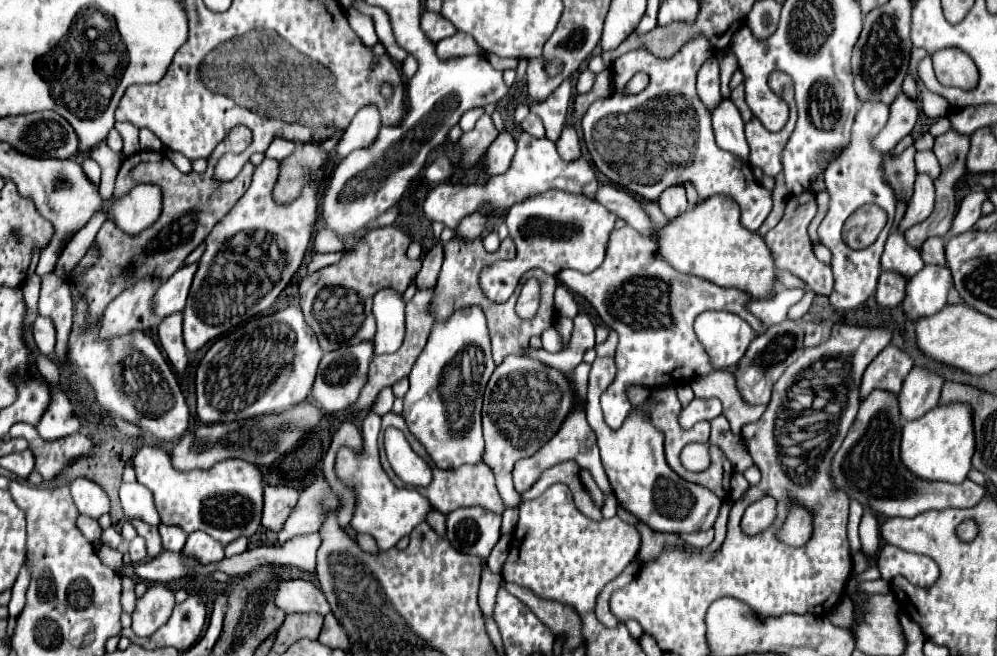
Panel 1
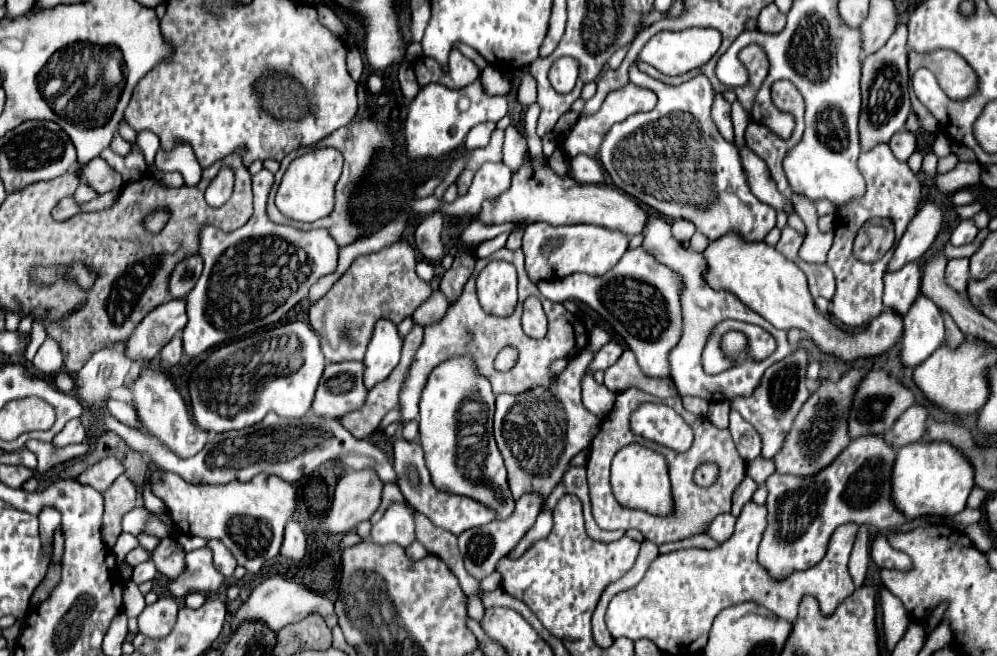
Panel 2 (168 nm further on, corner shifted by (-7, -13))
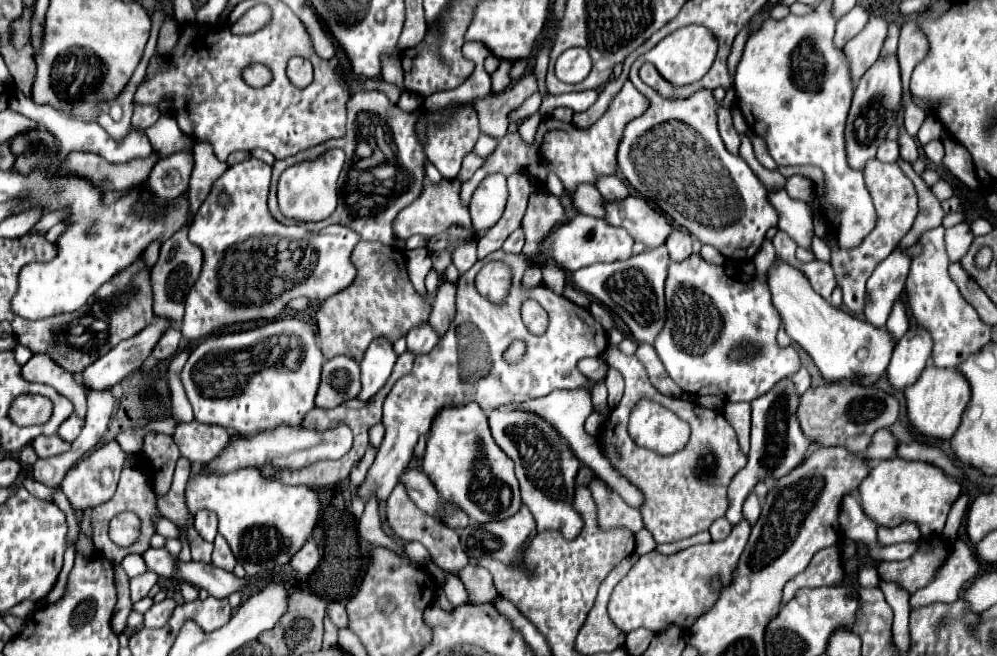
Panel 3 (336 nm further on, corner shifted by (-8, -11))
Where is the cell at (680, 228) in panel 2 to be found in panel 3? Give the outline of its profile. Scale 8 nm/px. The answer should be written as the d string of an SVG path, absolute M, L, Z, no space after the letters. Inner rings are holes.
M673 230L671 236L667 238L667 250L669 250L669 258L673 262L681 262L685 258L691 256L691 234L683 232L683 230Z

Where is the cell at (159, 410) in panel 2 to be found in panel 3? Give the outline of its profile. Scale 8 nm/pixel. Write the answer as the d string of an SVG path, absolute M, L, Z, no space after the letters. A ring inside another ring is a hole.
M179 422L173 440L181 450L181 456L189 458L193 464L207 464L225 450L227 442L231 442L231 436L225 428L215 424Z

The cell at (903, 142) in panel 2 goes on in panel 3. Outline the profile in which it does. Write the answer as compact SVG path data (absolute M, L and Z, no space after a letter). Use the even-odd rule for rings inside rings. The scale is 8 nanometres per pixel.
M893 140L893 142L883 142L877 150L877 158L881 162L895 162L899 158L899 144Z

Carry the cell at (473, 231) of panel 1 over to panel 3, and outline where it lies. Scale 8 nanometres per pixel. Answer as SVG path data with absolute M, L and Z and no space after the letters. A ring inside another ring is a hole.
M443 282L435 294L429 324L433 326L433 330L439 336L443 336L447 332L447 328L455 316L455 294L457 294L457 288L451 282Z

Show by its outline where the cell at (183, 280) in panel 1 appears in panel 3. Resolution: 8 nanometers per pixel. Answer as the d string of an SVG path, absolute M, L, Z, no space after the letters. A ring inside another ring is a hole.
M157 318L153 324L149 324L145 330L141 330L137 336L119 342L113 350L109 350L105 356L97 358L91 366L87 366L81 376L79 384L87 390L107 390L121 382L125 376L129 376L135 368L141 368L145 358L151 354L155 342L161 338L161 334L171 326L169 320Z

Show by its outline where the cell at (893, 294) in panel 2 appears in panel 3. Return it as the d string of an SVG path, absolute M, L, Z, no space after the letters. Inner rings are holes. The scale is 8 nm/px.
M899 300L895 306L893 306L893 312L885 324L885 330L891 334L891 338L897 342L907 330L909 330L909 316L907 316L907 308L905 304Z

